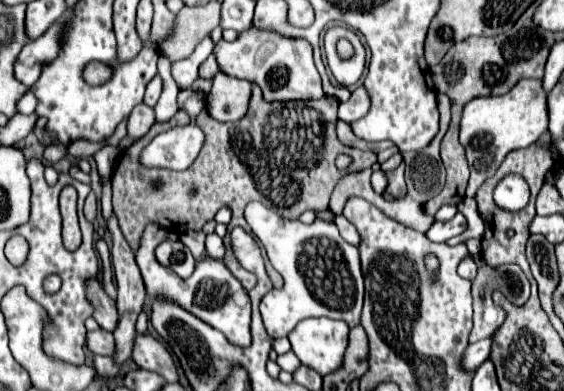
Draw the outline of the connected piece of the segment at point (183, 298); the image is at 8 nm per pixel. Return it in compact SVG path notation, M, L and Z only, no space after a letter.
M149 224L149 228L145 228L141 248L135 252L135 260L141 270L147 294L151 298L163 298L163 300L169 300L169 302L181 306L183 310L197 316L205 324L223 332L231 344L249 346L251 344L251 332L249 332L251 302L249 302L245 288L231 276L231 272L225 268L225 264L217 262L217 260L205 260L205 264L199 264L187 280L181 280L173 270L165 270L165 266L161 266L157 262L153 252L166 238L167 231L164 228L157 224Z

